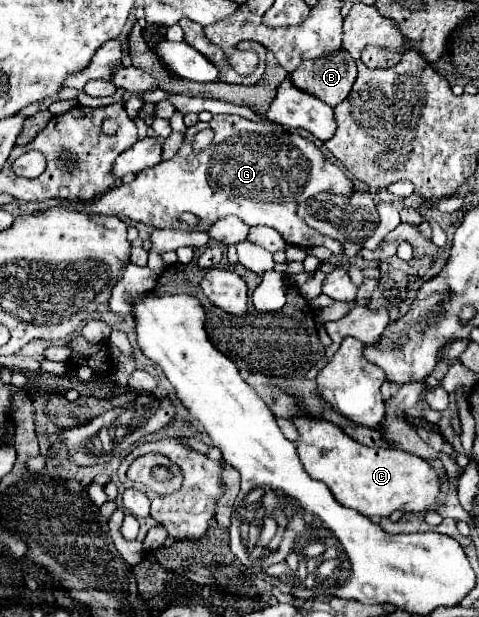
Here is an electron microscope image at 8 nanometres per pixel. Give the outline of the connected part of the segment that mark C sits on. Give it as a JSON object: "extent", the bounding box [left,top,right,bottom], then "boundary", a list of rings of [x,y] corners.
{"extent":[292,414,438,518],"boundary":[[[294,414],[292,424],[300,434],[294,444],[302,466],[314,480],[324,482],[342,506],[354,508],[370,518],[390,516],[396,510],[408,514],[434,508],[438,498],[438,474],[420,456],[396,448],[362,446],[336,424],[304,414]]]}

